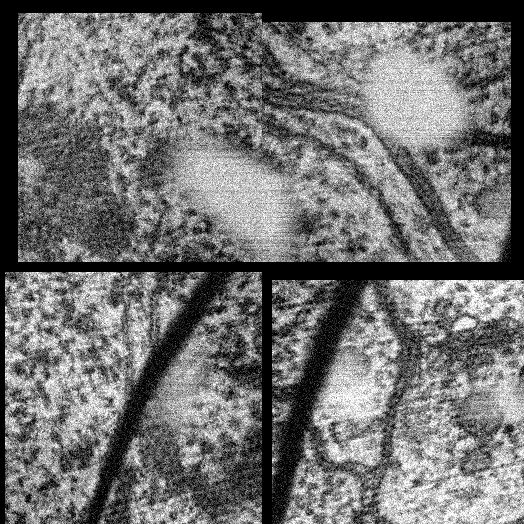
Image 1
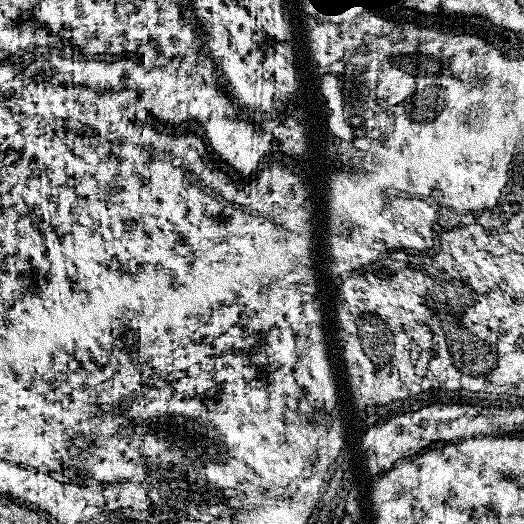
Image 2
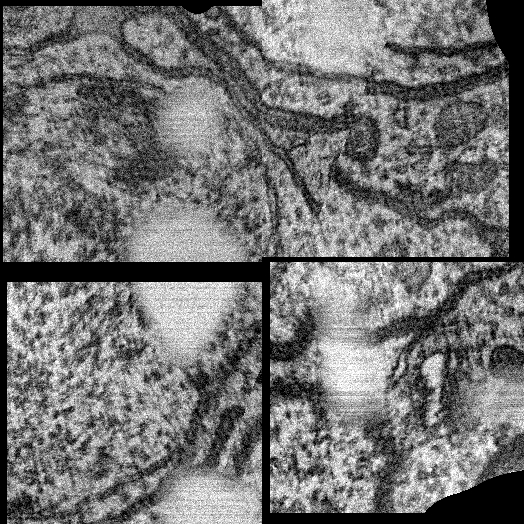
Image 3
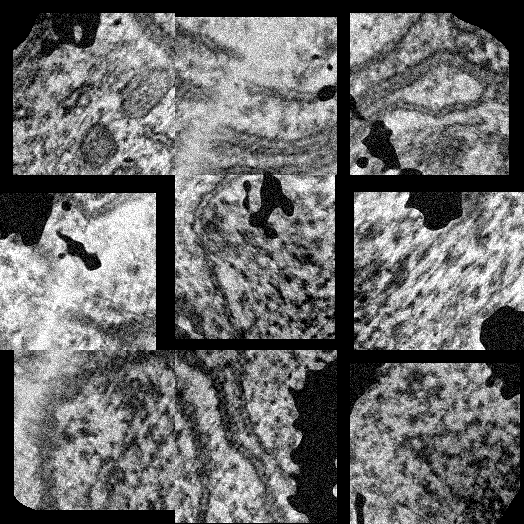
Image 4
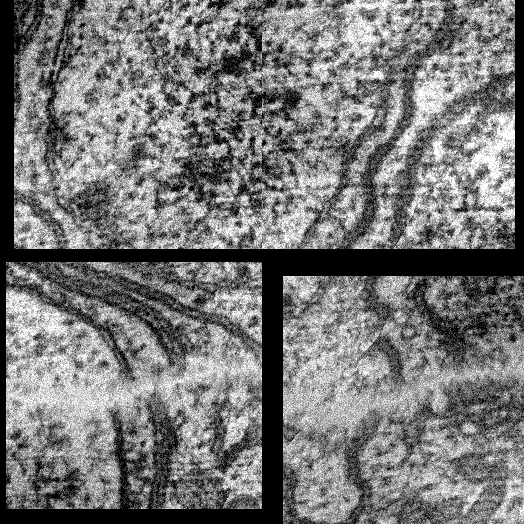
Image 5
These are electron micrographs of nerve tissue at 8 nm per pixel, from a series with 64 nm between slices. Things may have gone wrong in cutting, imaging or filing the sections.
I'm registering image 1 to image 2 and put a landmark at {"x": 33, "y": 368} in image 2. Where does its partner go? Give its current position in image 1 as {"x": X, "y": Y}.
{"x": 132, "y": 58}

